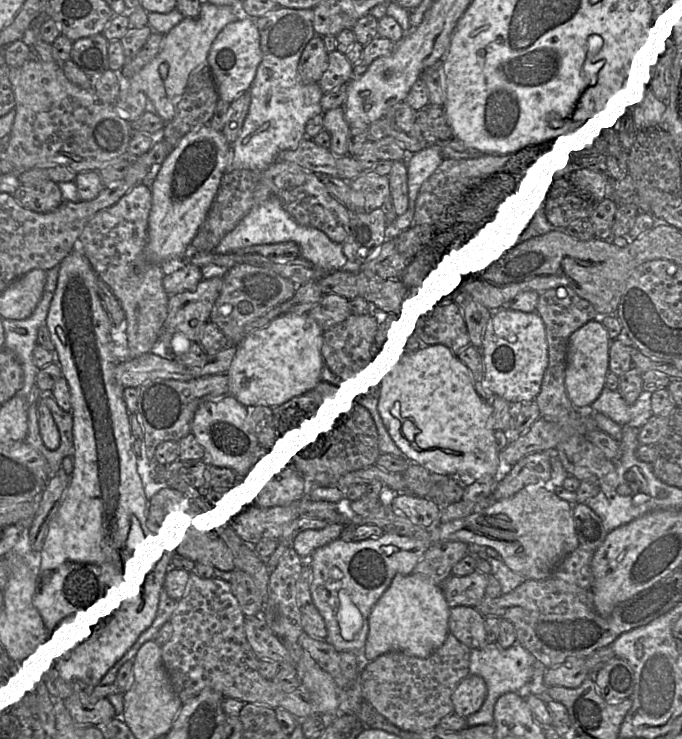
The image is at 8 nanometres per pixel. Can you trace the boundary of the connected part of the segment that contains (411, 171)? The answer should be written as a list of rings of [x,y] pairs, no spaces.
[[[439,143],[427,145],[413,155],[409,155],[407,163],[409,208],[415,208],[421,186],[437,170],[444,159]]]

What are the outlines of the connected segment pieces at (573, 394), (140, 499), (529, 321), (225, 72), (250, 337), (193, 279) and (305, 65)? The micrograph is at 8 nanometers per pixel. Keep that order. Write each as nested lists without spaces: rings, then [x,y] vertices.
[[[599,318],[583,324],[571,334],[567,349],[565,388],[570,401],[576,408],[591,405],[605,387],[606,375],[609,371],[611,341]]]
[[[75,248],[59,265],[57,286],[45,322],[50,333],[51,341],[55,347],[55,361],[60,366],[62,377],[67,381],[70,390],[75,453],[73,455],[74,471],[70,477],[66,497],[56,516],[50,523],[40,552],[41,564],[37,575],[37,588],[34,596],[34,605],[38,609],[51,634],[51,646],[47,654],[47,660],[50,665],[63,678],[76,678],[92,685],[100,683],[100,680],[106,672],[121,659],[137,641],[140,634],[152,624],[158,608],[158,600],[154,595],[151,595],[151,586],[155,580],[158,563],[164,562],[162,559],[162,549],[164,546],[159,536],[150,526],[148,499],[145,494],[144,484],[138,473],[137,457],[133,450],[130,413],[126,408],[123,398],[125,388],[117,381],[115,376],[115,369],[118,364],[131,359],[128,339],[125,329],[118,329],[112,324],[99,297],[97,282],[98,276],[89,261],[80,249]]]
[[[506,308],[490,311],[480,349],[484,365],[481,384],[486,391],[511,404],[530,402],[539,394],[548,366],[548,344],[543,321],[535,311]]]
[[[245,18],[227,24],[215,38],[208,57],[219,99],[231,103],[240,94],[249,91],[262,59],[260,36],[255,20]]]
[[[284,314],[274,319],[266,327],[246,335],[236,345],[236,355],[226,373],[229,394],[247,408],[259,406],[276,408],[306,394],[322,381],[321,373],[325,364],[322,356],[323,343],[324,331],[309,315]]]
[[[187,260],[164,262],[161,265],[165,274],[163,287],[169,296],[194,290],[203,280],[201,268]]]
[[[315,35],[306,45],[298,64],[299,82],[318,83],[328,67],[328,52],[323,37]]]

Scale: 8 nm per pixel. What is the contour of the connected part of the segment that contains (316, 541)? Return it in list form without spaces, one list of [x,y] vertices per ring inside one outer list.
[[[329,523],[323,528],[303,529],[297,532],[287,546],[294,549],[300,557],[308,557],[316,548],[340,537],[343,525],[339,523]]]

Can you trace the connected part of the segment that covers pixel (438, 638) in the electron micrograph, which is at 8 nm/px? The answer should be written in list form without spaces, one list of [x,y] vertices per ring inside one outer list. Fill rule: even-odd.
[[[418,573],[396,574],[371,609],[362,659],[371,662],[391,651],[427,658],[441,647],[449,634],[449,610],[440,586],[431,579]]]

